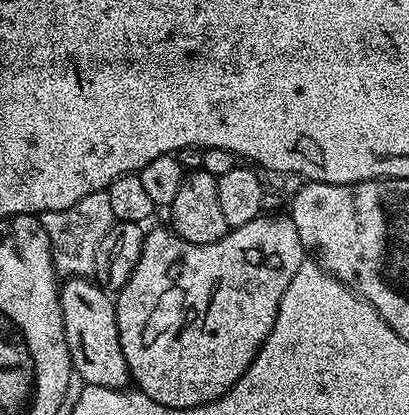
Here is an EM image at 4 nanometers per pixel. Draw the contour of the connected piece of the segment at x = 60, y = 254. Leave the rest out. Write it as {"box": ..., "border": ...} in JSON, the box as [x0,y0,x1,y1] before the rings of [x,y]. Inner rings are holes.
{"box":[39,191,115,277],"border":[[[108,191],[87,194],[87,198],[79,198],[79,202],[75,202],[75,206],[67,206],[67,210],[40,213],[39,219],[43,230],[47,230],[53,267],[57,269],[58,277],[92,277],[95,250],[99,250],[103,234],[107,234],[107,230],[111,230],[115,223]]]}

